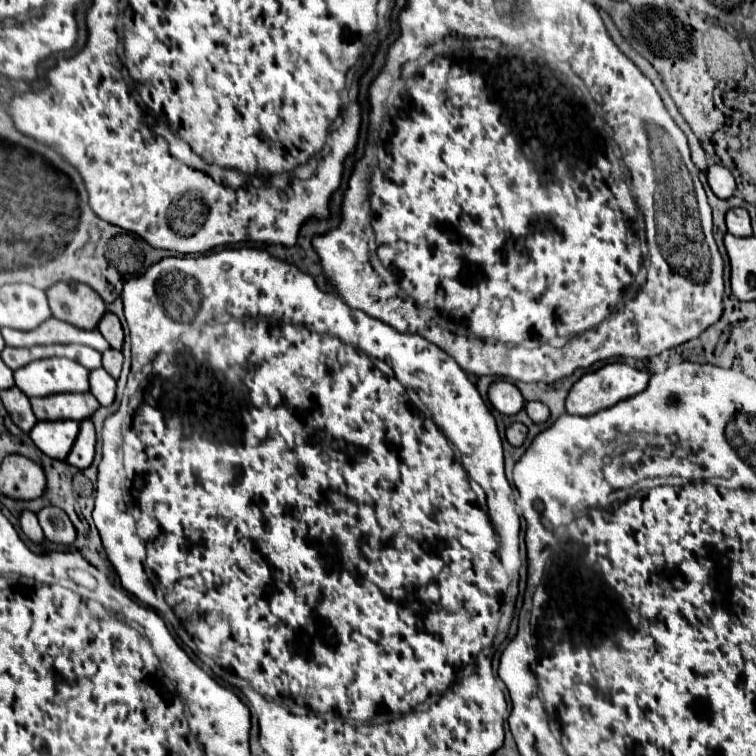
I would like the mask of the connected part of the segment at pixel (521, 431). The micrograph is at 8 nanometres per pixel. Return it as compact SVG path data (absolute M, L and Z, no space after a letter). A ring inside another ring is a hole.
M514 422L514 424L506 430L506 440L508 440L512 446L522 446L526 434L528 434L528 428L526 428L524 424L520 424L520 422Z

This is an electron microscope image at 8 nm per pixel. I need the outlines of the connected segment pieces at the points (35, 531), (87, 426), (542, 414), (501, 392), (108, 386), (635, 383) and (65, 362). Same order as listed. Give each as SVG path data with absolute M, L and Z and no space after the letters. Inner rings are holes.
M24 510L24 512L20 514L20 526L22 526L22 532L24 532L30 540L34 540L34 542L42 542L42 540L44 540L42 528L40 528L38 518L36 518L34 512Z
M88 418L88 420L80 422L80 434L78 434L74 448L68 454L66 462L70 466L80 468L80 470L88 468L92 464L92 458L94 458L94 446L96 446L96 432L94 432L92 420Z
M528 402L528 404L526 404L526 412L528 412L530 420L532 420L532 422L536 422L536 424L546 422L546 420L548 420L548 416L550 416L548 406L546 406L546 404L542 404L542 402Z
M496 380L490 384L488 400L498 412L508 414L508 416L516 414L524 406L524 398L522 398L520 390L506 380Z
M96 368L90 372L90 392L100 406L110 406L116 398L116 380L104 368Z
M622 362L606 364L596 372L584 374L572 386L572 390L566 398L566 412L568 414L578 414L578 416L590 416L590 414L596 414L600 410L606 410L606 408L618 404L620 400L626 400L626 398L632 398L632 396L640 394L648 386L648 378L650 378L648 372L636 370L636 368L632 368L628 364L622 364Z
M68 358L36 360L14 372L16 386L28 396L88 392L88 370Z

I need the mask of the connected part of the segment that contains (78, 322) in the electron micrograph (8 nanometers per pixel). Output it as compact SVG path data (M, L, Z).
M58 282L46 290L46 296L54 318L82 330L94 330L106 312L104 300L80 282Z

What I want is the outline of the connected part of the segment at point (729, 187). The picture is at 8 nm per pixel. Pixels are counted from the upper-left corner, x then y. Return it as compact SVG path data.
M712 164L712 166L708 168L706 176L708 176L708 184L710 184L712 192L714 192L718 198L726 200L726 198L730 198L730 196L734 194L736 182L734 182L734 178L732 178L732 174L730 174L728 168L718 166L718 164Z

